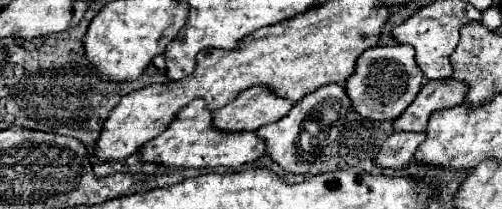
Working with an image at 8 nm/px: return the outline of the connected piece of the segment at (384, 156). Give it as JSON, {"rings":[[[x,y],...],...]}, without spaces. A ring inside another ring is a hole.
{"rings":[[[393,132],[383,142],[375,162],[381,168],[401,168],[413,158],[423,140],[425,132]]]}

